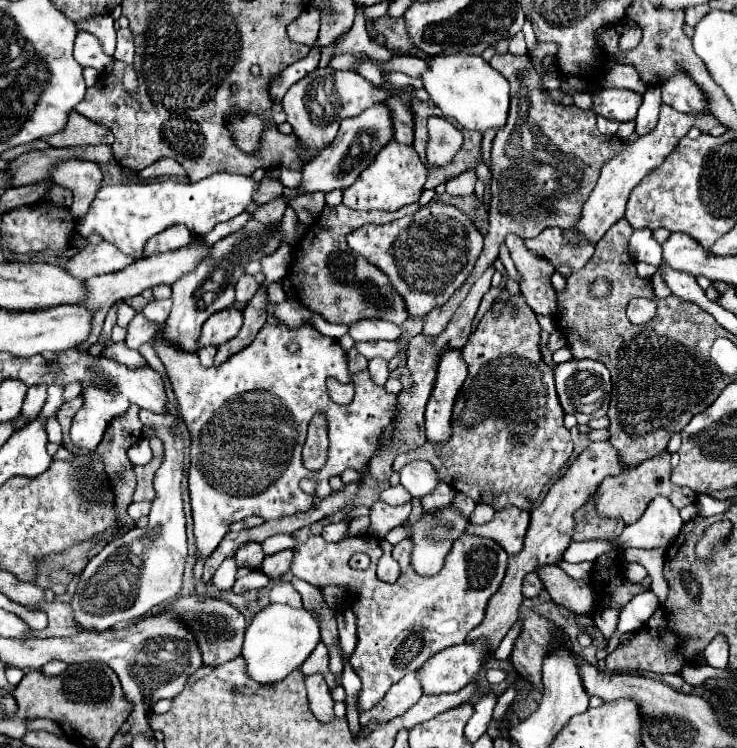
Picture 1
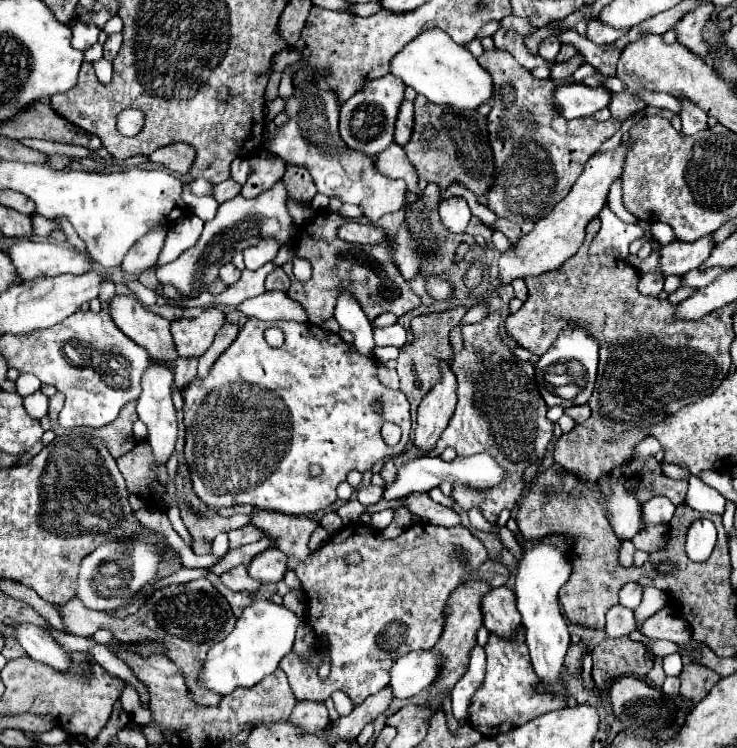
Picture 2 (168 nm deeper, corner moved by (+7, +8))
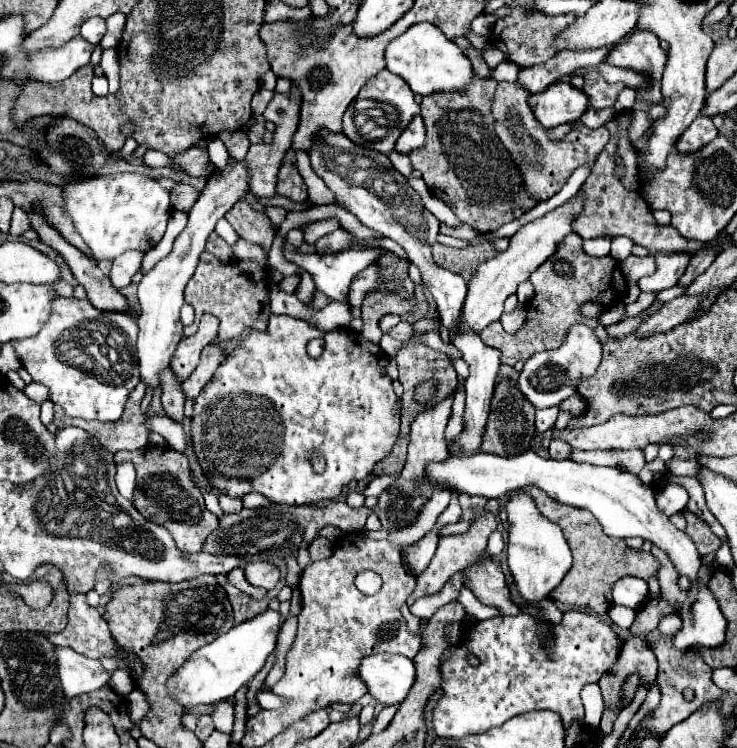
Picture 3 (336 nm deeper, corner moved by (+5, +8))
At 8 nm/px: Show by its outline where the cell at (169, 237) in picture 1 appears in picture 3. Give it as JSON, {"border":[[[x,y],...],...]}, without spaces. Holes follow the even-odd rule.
{"border":[[[125,252],[123,256],[117,256],[113,260],[113,268],[109,272],[109,280],[113,284],[113,288],[123,290],[125,286],[131,284],[133,276],[139,272],[141,268],[141,260],[143,260],[143,252]]]}

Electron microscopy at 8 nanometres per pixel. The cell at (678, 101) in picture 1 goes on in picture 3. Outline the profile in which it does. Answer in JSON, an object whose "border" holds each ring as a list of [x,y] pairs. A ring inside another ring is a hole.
{"border":[[[697,118],[689,128],[687,132],[683,132],[683,136],[677,140],[677,150],[681,154],[691,154],[691,152],[697,152],[699,148],[707,146],[713,138],[717,136],[717,128],[713,126],[711,118]]]}

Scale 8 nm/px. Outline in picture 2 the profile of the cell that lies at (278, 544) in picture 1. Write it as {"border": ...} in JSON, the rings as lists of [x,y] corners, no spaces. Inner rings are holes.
{"border":[[[255,510],[253,520],[253,526],[261,528],[261,532],[265,532],[265,538],[269,538],[275,548],[299,560],[307,558],[307,542],[317,526],[315,520],[309,520],[307,516],[287,516],[267,510]]]}

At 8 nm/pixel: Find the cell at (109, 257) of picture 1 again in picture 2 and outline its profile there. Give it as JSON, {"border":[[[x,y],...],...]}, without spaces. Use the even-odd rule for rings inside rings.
{"border":[[[17,240],[7,252],[23,280],[33,280],[39,276],[59,276],[59,274],[81,274],[89,272],[95,260],[87,250],[77,250],[71,246],[55,244],[49,240]]]}

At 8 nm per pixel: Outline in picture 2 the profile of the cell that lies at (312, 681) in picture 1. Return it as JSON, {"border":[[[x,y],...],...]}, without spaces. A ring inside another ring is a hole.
{"border":[[[301,700],[293,714],[291,714],[291,722],[301,726],[305,732],[317,732],[321,728],[329,726],[329,716],[327,716],[327,708],[321,702],[311,702],[311,700]]]}

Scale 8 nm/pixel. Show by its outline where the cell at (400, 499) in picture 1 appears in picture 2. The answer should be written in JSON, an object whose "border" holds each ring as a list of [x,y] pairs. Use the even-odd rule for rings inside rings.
{"border":[[[365,486],[359,490],[359,496],[357,500],[363,504],[363,506],[371,506],[371,504],[377,504],[379,500],[383,500],[383,488],[381,486]]]}

